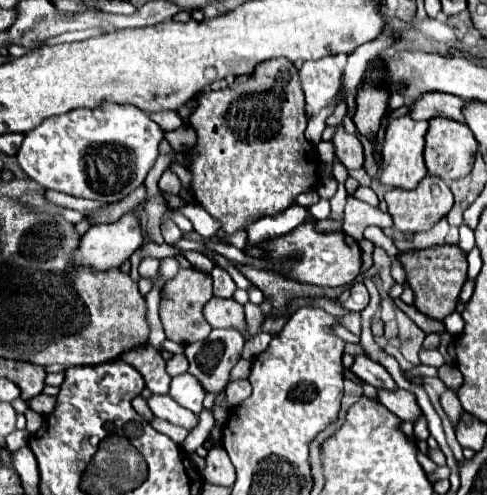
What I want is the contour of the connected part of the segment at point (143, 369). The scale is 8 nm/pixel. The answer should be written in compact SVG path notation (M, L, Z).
M145 343L145 347L135 347L133 351L125 351L121 359L143 375L145 385L151 389L151 393L165 395L169 391L171 377L165 371L165 359L151 343Z

